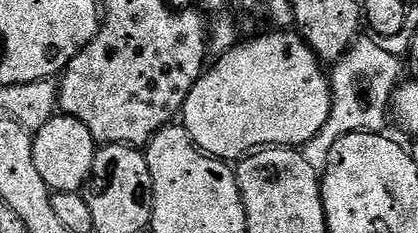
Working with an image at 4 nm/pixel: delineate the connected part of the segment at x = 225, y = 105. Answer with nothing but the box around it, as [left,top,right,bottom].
[181,31,333,163]

